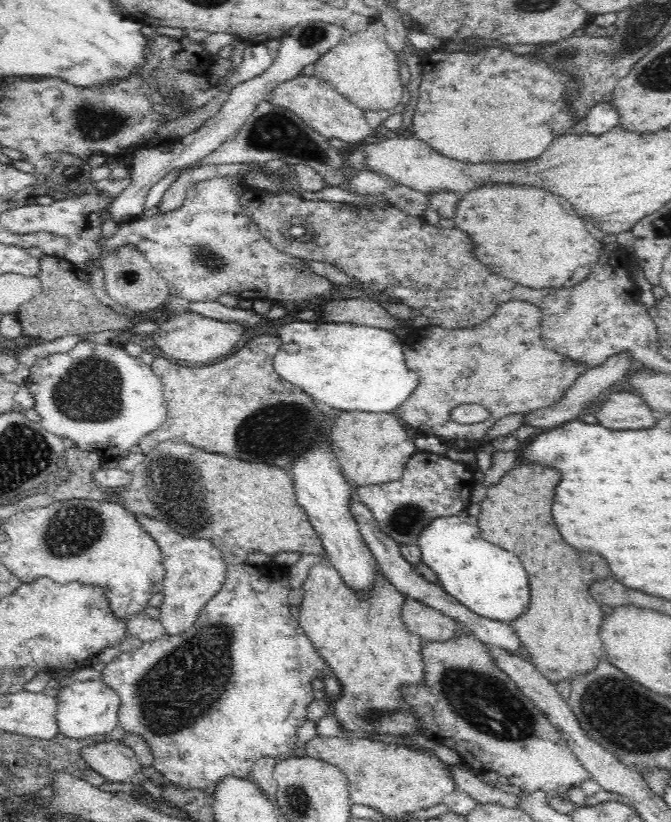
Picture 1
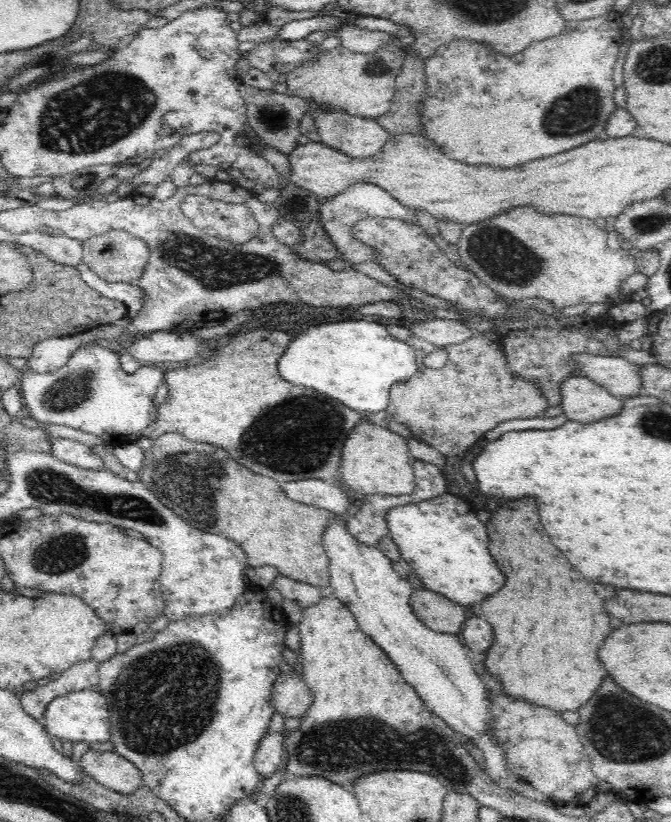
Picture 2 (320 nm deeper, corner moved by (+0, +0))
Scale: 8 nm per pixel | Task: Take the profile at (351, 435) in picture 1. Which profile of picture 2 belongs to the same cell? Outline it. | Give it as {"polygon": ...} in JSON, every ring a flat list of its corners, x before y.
{"polygon":[[358,424,354,432,344,442,344,454,339,466,340,478,347,488,352,488,365,495,388,494,394,497,401,494,412,494,415,489,415,472,413,469,416,458,406,446,406,440,400,434,394,434,394,430,380,428,376,424]]}

